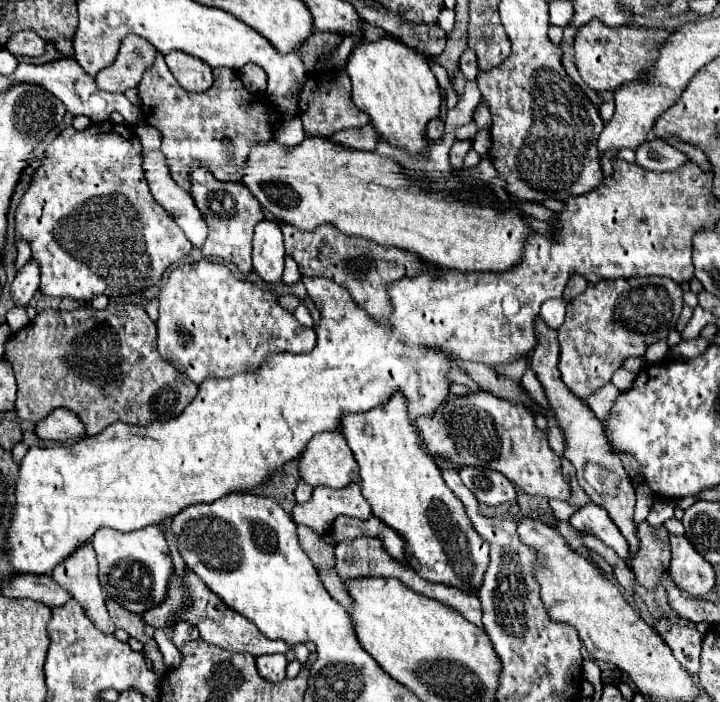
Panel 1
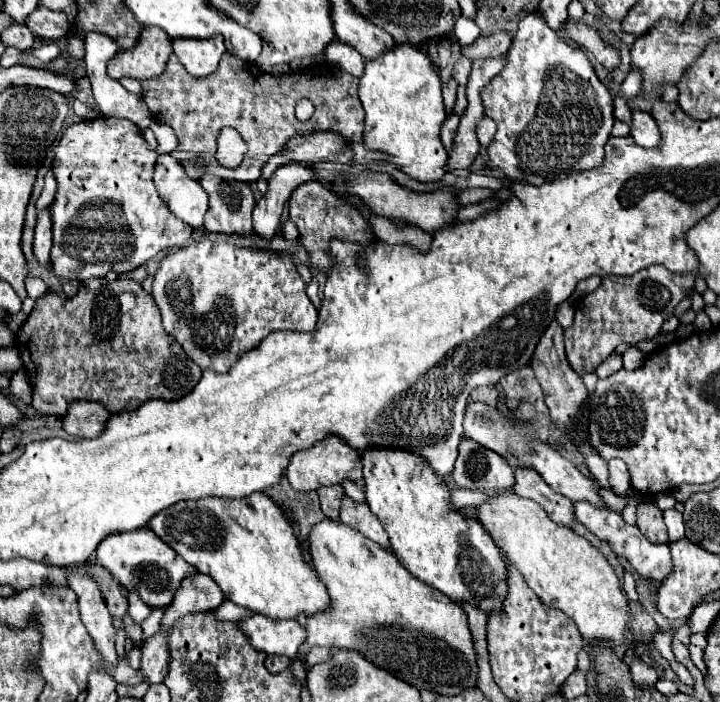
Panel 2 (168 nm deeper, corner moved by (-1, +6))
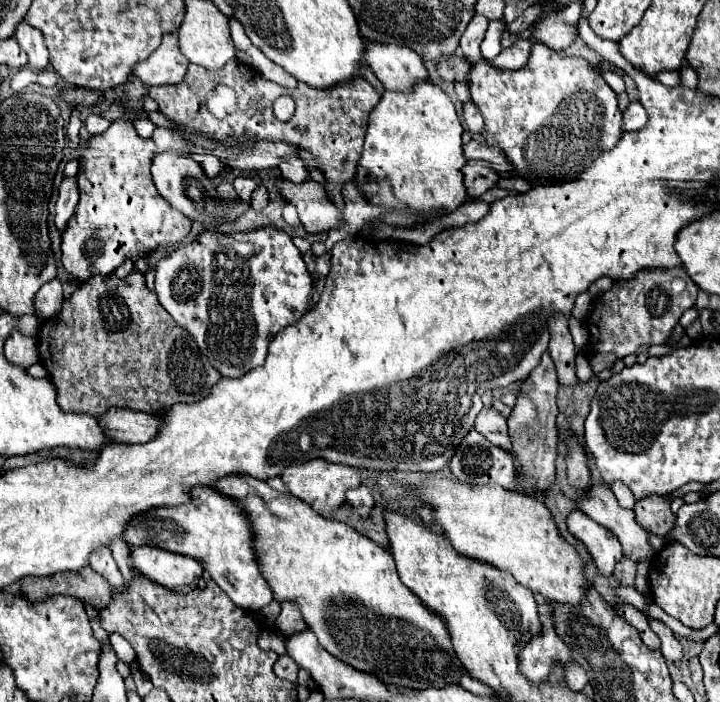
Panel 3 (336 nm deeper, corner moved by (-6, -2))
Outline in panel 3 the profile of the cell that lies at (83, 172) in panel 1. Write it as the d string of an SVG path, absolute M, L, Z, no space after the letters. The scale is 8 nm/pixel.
M115 121L111 127L87 139L79 155L79 205L63 231L63 267L77 281L93 275L111 275L125 261L145 259L149 253L181 243L191 233L191 221L175 211L155 189L151 161L155 143L137 135L129 121Z

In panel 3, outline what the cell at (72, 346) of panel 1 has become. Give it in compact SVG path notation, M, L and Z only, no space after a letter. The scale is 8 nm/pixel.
M129 273L125 279L117 279L115 275L93 275L91 281L83 283L77 287L77 291L71 295L71 299L67 299L59 311L57 317L49 319L45 323L49 327L49 339L47 343L41 341L41 363L49 373L49 379L53 381L55 389L57 389L57 399L59 399L59 407L63 411L69 413L87 413L91 417L101 417L109 407L125 407L125 409L133 409L133 411L143 411L143 413L155 413L163 407L169 407L173 403L195 403L201 401L203 397L209 395L211 387L221 379L221 375L217 373L217 369L207 361L207 357L203 357L193 341L193 337L187 335L187 331L183 331L181 327L175 325L175 321L171 319L171 315L159 305L155 291L149 291L145 285L145 277L141 273Z

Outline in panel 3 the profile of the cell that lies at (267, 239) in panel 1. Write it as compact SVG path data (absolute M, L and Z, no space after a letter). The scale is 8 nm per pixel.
M295 155L283 159L283 163L279 165L279 173L281 173L283 179L287 179L287 181L291 181L295 185L303 185L303 183L307 183L311 179L307 165Z

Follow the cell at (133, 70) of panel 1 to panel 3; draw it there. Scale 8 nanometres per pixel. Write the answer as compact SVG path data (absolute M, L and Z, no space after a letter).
M165 33L157 51L149 59L137 63L131 75L151 87L153 85L169 85L169 83L183 81L187 65L189 65L189 61L179 51L177 35Z

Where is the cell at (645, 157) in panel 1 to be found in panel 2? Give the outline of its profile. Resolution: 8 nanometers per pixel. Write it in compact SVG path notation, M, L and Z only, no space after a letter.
M632 109L630 135L636 139L638 145L642 145L646 149L658 147L658 143L660 143L660 133L658 133L656 121L642 109Z

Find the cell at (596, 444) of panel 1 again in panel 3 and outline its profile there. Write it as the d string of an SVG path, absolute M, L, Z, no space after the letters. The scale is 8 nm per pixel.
M553 315L549 319L549 333L551 333L551 341L549 341L549 355L557 367L557 379L561 387L575 387L579 383L577 375L575 375L575 357L577 357L577 349L573 345L573 339L569 335L567 329L567 315Z

